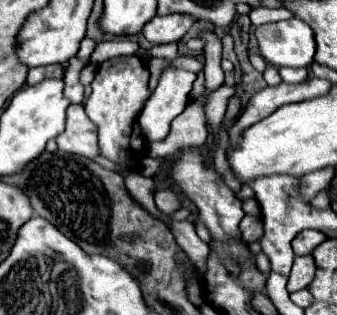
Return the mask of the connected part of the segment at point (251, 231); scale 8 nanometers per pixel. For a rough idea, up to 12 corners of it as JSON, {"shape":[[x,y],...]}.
{"shape":[[245,216],[239,228],[245,244],[263,236],[257,216]]}

